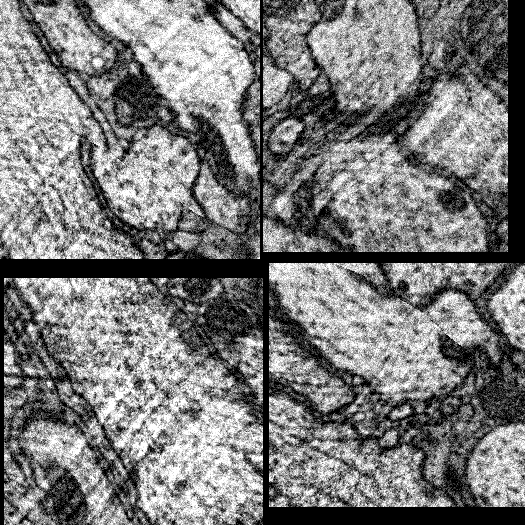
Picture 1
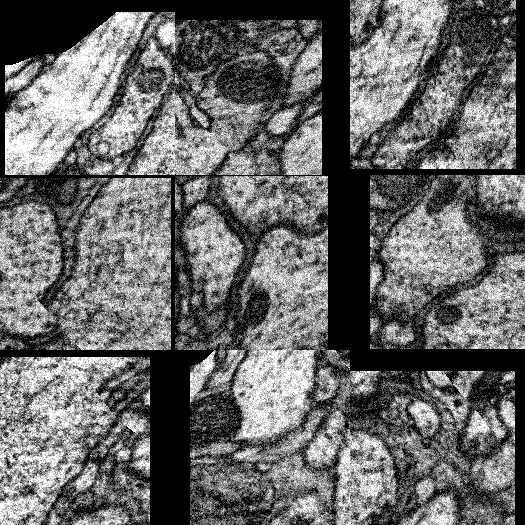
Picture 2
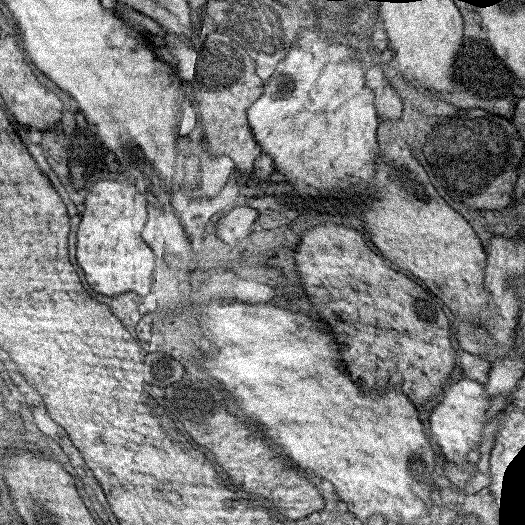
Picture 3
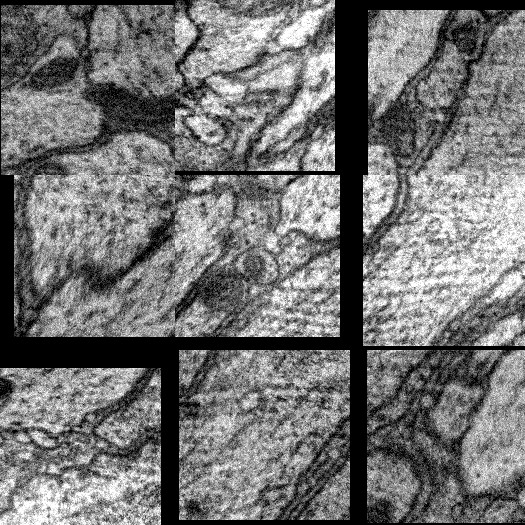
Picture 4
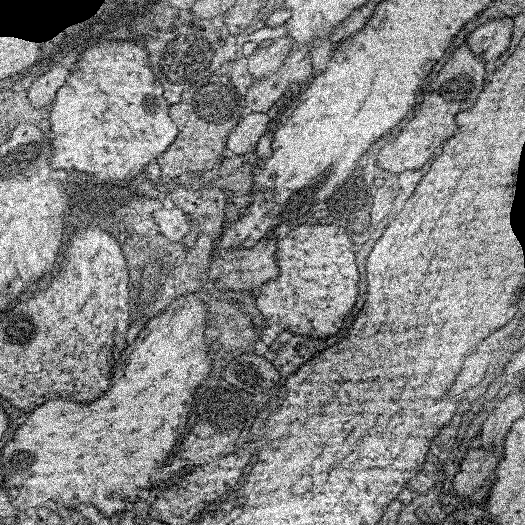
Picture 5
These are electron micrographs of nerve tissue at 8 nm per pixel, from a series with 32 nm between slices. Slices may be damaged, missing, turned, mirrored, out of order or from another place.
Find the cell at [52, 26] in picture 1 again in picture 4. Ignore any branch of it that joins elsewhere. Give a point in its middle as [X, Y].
[464, 39]

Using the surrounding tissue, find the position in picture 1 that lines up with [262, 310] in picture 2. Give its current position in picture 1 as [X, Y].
[444, 348]

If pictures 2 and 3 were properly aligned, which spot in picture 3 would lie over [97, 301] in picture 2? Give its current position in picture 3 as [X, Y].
[47, 283]

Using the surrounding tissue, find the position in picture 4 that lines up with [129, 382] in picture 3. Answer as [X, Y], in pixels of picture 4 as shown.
[277, 331]

